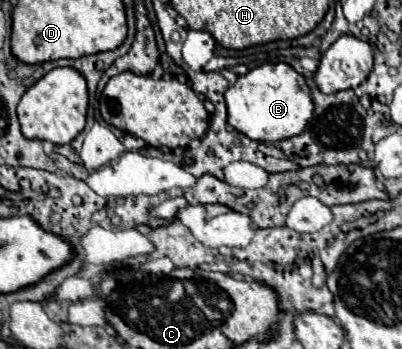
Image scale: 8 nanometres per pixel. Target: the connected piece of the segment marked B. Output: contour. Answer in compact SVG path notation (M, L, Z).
M265 63L239 77L227 91L227 121L255 141L281 141L299 135L313 117L313 101L305 79L285 63Z

